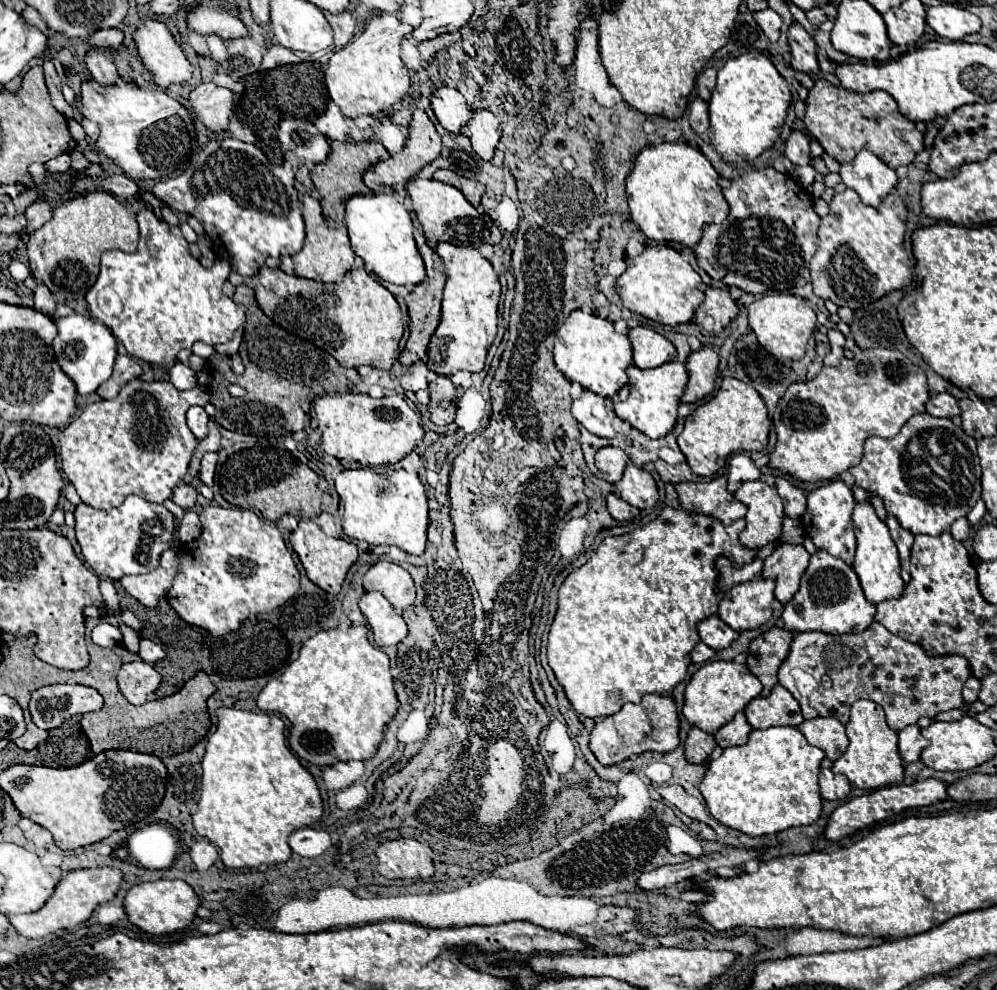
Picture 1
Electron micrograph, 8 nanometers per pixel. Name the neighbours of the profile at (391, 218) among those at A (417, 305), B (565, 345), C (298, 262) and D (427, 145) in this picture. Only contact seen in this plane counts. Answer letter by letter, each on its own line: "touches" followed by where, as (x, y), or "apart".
A: touches (420, 255)
B: apart
C: touches (349, 238)
D: touches (380, 192)

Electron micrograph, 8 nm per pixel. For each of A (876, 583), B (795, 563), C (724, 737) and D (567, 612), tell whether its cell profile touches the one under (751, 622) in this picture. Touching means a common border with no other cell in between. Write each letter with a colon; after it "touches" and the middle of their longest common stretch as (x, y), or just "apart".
A: apart
B: touches (773, 582)
C: apart
D: touches (718, 603)

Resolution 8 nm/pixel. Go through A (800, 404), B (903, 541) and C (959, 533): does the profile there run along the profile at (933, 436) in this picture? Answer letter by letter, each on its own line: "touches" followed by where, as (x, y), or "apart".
A: touches (883, 437)
B: touches (900, 524)
C: touches (954, 521)

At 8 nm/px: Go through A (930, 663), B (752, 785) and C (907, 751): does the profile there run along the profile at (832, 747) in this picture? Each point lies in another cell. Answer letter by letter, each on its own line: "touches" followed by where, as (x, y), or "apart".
A: touches (826, 716)
B: touches (811, 743)
C: apart

